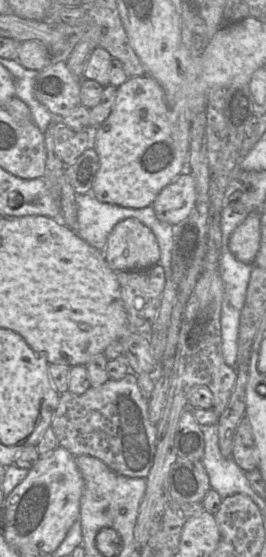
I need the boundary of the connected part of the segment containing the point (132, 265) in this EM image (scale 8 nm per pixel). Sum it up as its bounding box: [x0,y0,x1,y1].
[103,218,160,272]

